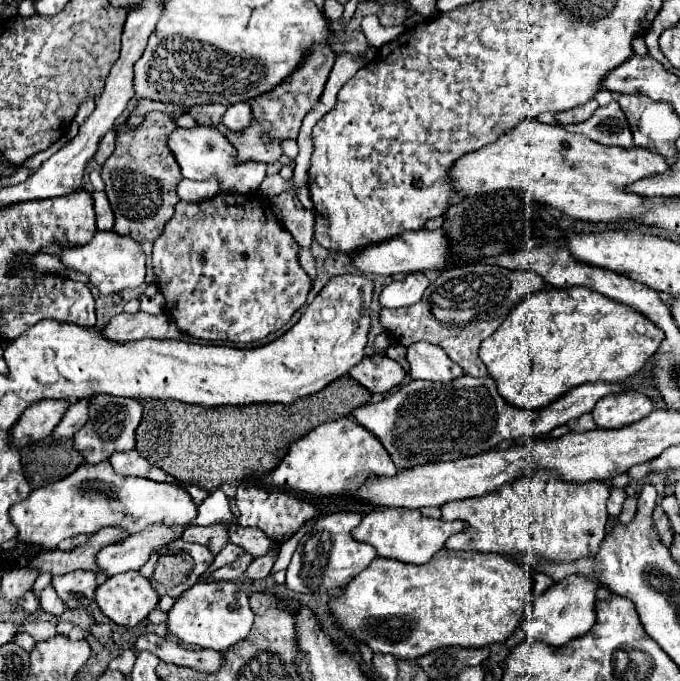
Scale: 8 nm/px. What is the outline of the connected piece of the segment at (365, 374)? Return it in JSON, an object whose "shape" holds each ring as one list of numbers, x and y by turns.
{"shape":[[369,355,359,365,355,365,349,375,365,385,371,393,387,393,393,387,401,385,405,379,403,367,389,359,387,355]]}

